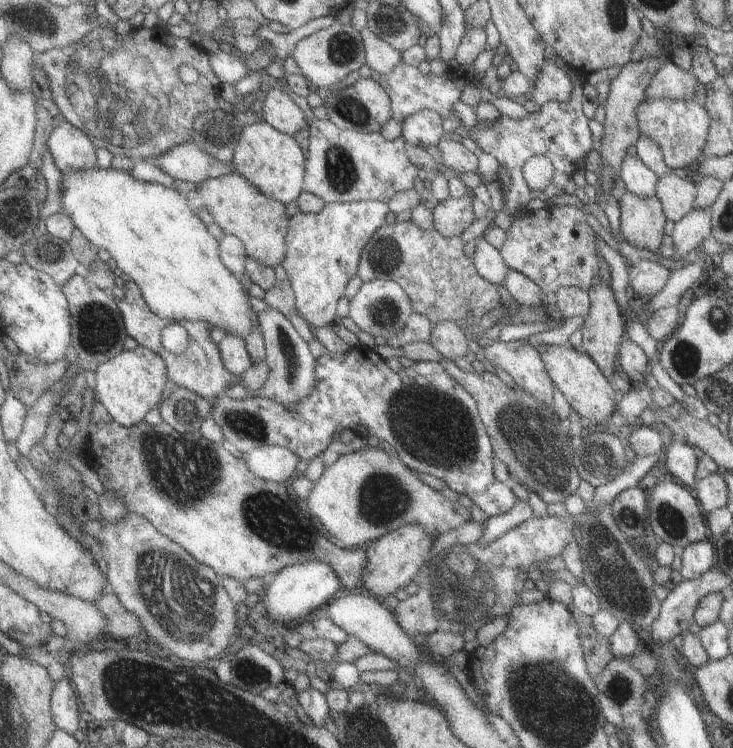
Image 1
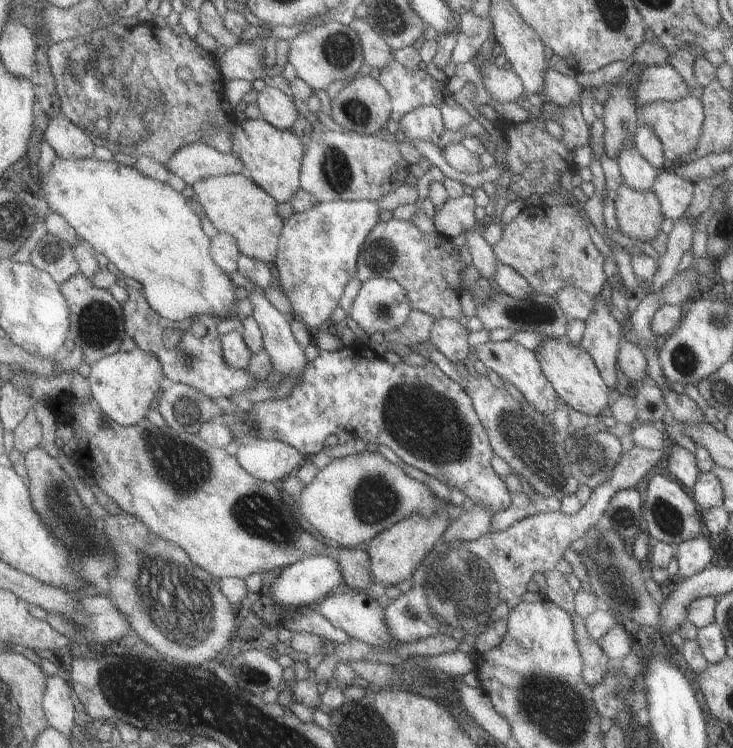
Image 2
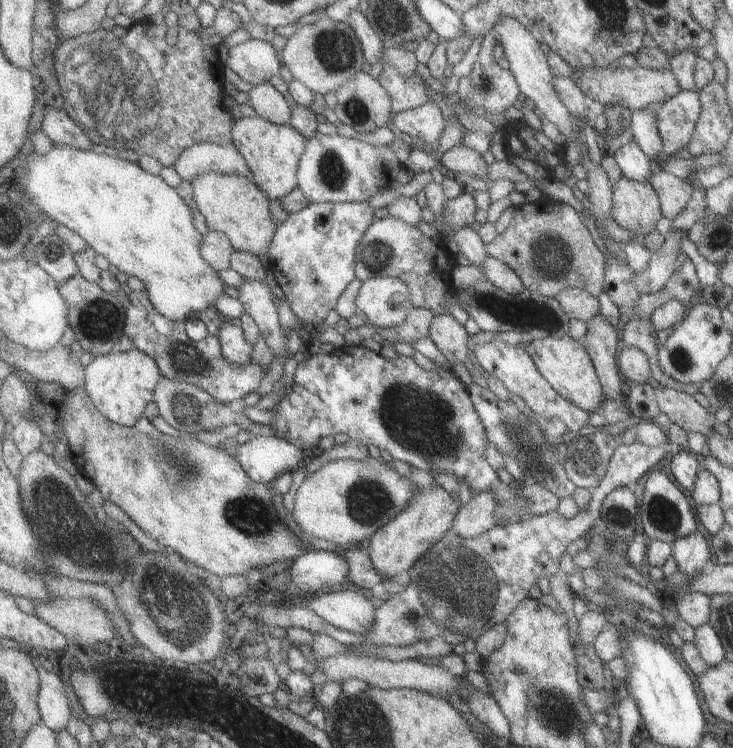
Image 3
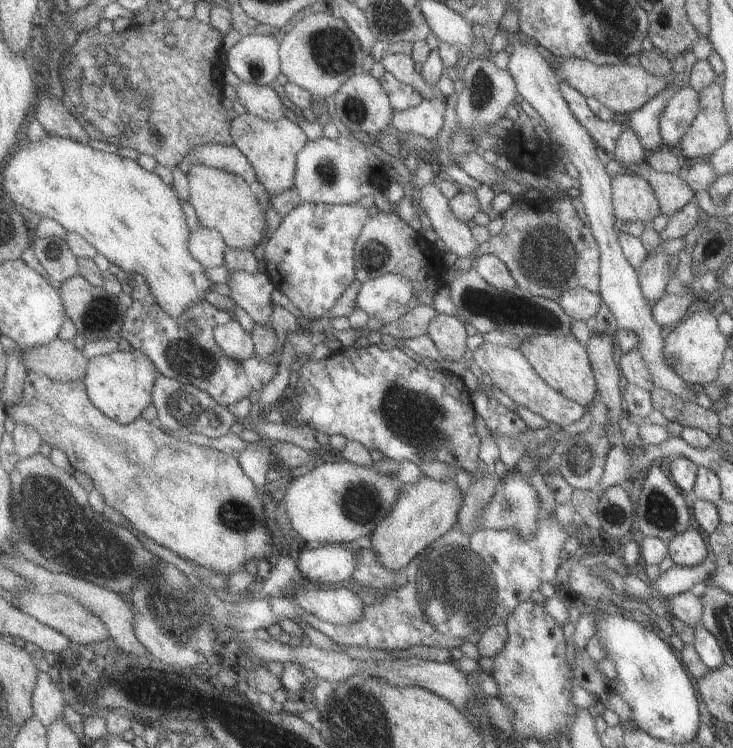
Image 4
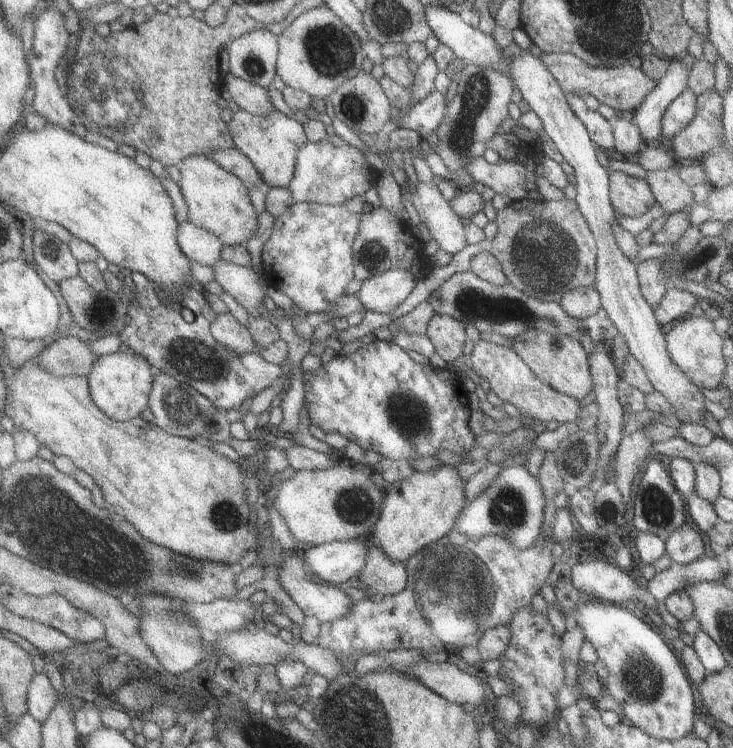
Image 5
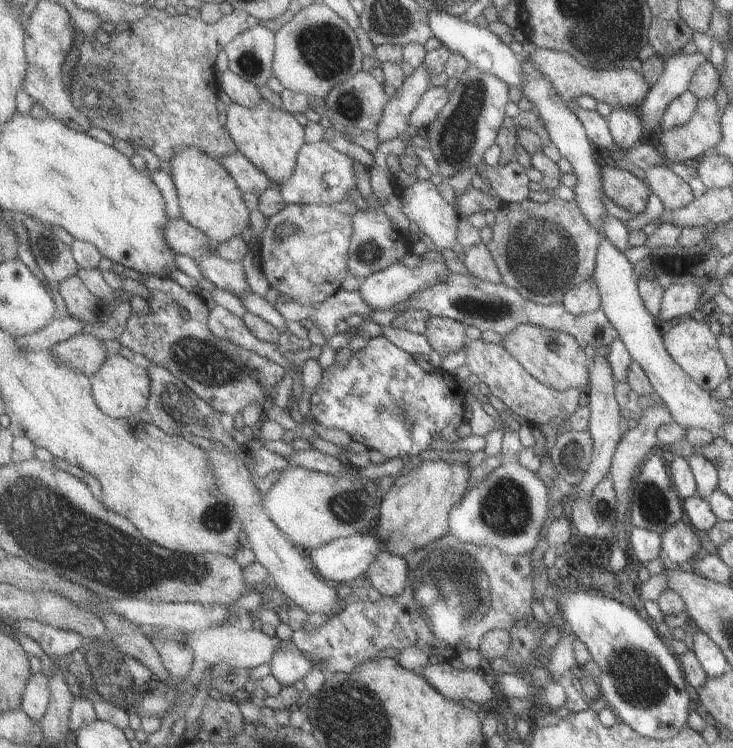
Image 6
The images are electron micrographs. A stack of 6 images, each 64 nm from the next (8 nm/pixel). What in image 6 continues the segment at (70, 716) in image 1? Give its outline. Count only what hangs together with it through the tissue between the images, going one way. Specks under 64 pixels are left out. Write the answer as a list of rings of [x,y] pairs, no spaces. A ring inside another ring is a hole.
[[[41,672],[34,673],[23,692],[20,709],[24,710],[33,720],[41,721],[49,710],[49,702],[51,702],[49,678]]]

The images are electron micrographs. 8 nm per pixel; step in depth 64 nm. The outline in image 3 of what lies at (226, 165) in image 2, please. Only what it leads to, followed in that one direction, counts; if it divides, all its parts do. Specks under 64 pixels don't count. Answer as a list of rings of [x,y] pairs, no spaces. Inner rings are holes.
[[[195,144],[179,156],[173,168],[181,179],[190,183],[203,172],[232,173],[252,180],[252,171],[248,163],[233,144]]]

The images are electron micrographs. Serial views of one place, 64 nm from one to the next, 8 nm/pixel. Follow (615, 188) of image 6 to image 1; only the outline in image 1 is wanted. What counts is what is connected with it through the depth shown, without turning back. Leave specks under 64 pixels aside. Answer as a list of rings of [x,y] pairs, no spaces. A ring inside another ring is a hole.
[[[623,192],[618,201],[619,231],[625,242],[656,253],[661,246],[666,218],[656,196],[635,196]]]

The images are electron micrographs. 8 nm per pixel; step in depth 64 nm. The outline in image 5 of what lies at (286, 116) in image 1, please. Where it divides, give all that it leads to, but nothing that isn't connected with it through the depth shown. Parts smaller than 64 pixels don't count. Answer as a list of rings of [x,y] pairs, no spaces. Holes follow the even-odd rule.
[[[230,72],[225,74],[224,85],[232,100],[241,109],[245,109],[251,114],[267,116],[277,110],[269,100],[267,88],[263,88],[263,86],[243,80]]]

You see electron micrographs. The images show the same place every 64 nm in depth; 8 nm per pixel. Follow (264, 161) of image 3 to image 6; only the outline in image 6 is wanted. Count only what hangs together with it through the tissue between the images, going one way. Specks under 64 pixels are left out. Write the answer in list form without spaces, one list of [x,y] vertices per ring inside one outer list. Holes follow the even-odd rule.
[[[261,100],[257,108],[247,108],[231,101],[225,110],[227,113],[225,128],[235,140],[238,151],[247,156],[259,170],[263,170],[274,183],[282,185],[291,180],[299,151],[307,143],[305,127],[297,122],[294,114],[273,106],[269,100]]]

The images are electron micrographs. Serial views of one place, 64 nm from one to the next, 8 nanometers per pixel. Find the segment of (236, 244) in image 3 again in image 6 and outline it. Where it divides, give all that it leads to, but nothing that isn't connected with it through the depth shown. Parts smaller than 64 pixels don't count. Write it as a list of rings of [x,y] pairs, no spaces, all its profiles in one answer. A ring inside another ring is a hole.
[[[183,148],[168,163],[181,204],[181,216],[191,226],[203,230],[217,244],[229,242],[231,238],[241,236],[246,228],[251,228],[251,210],[245,206],[243,190],[221,161],[199,148]]]

